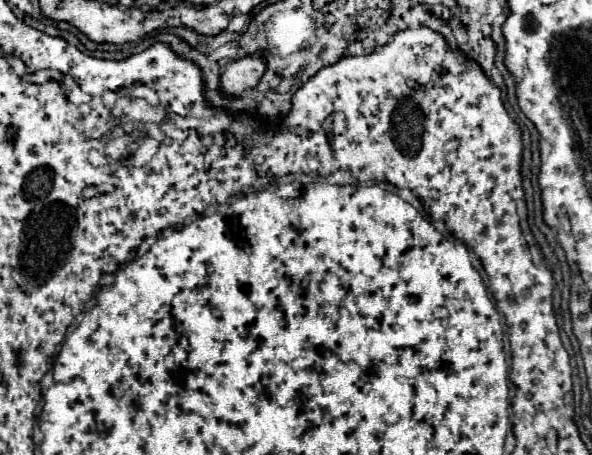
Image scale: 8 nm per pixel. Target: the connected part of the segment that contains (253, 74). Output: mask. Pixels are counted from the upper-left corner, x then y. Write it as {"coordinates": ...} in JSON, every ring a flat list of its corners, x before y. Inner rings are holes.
{"coordinates":[[260,54,234,60,220,74,220,92,224,96,242,96,244,90,258,86,264,70,266,62]]}

